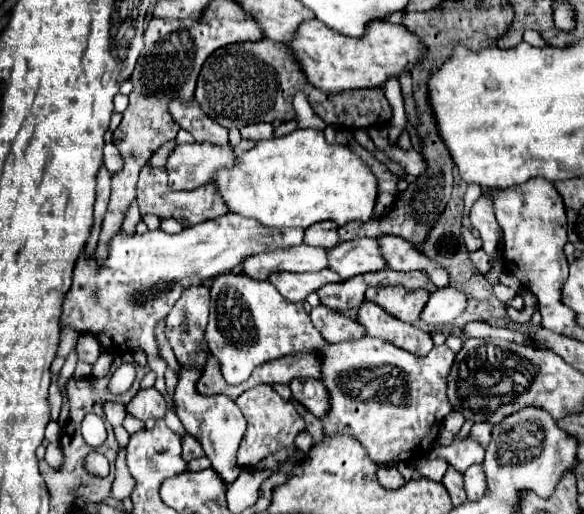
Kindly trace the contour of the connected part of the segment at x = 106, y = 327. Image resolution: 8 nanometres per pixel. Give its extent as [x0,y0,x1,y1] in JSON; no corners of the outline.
[62,213,304,409]

